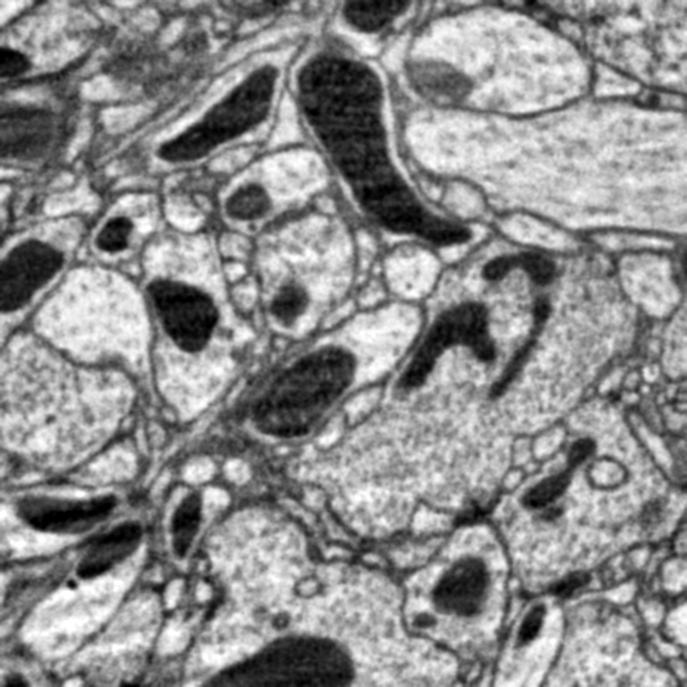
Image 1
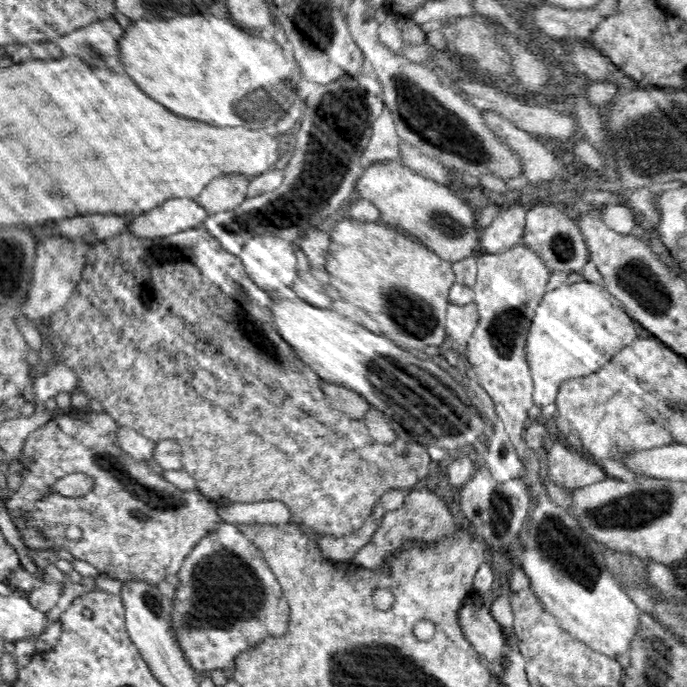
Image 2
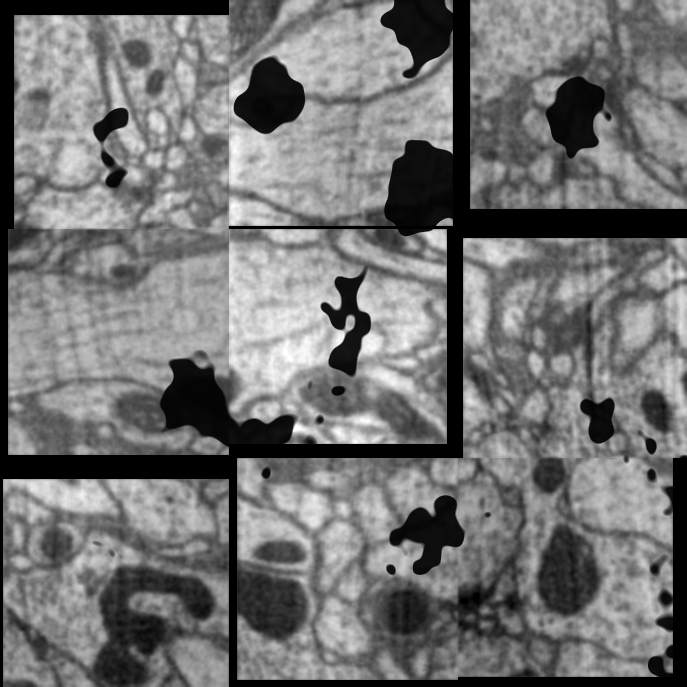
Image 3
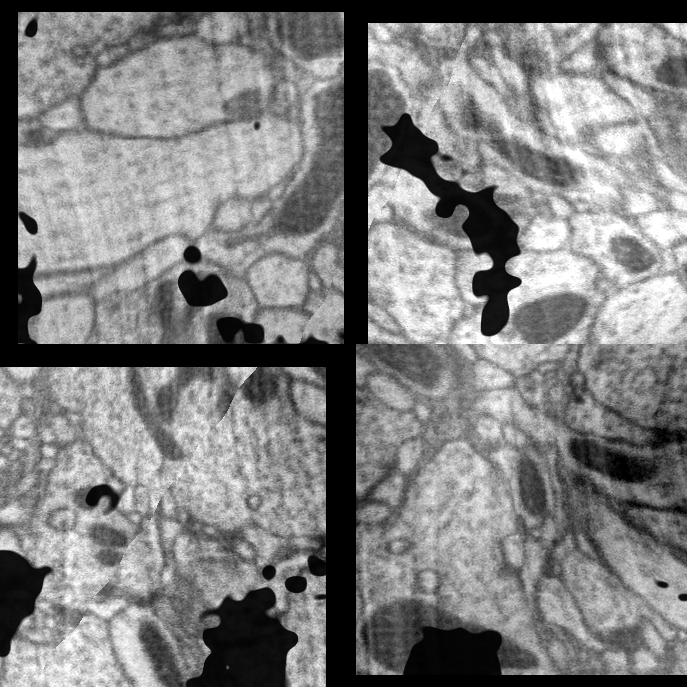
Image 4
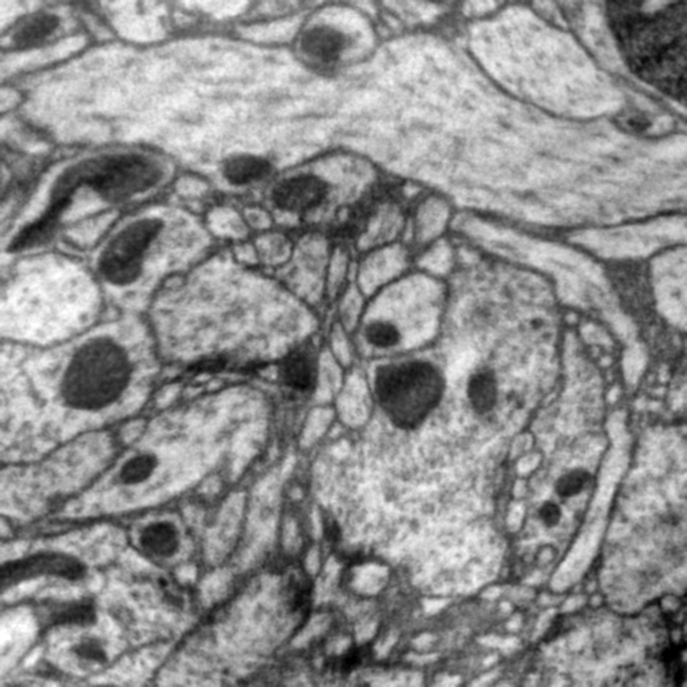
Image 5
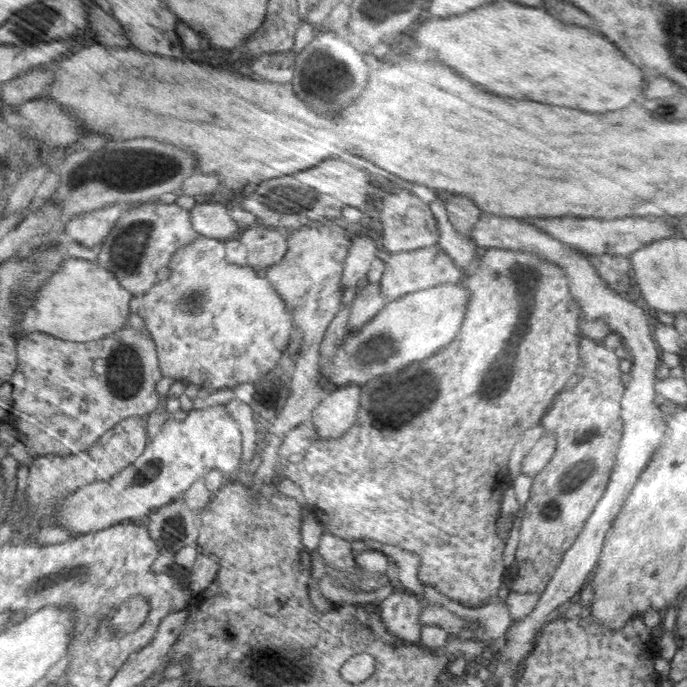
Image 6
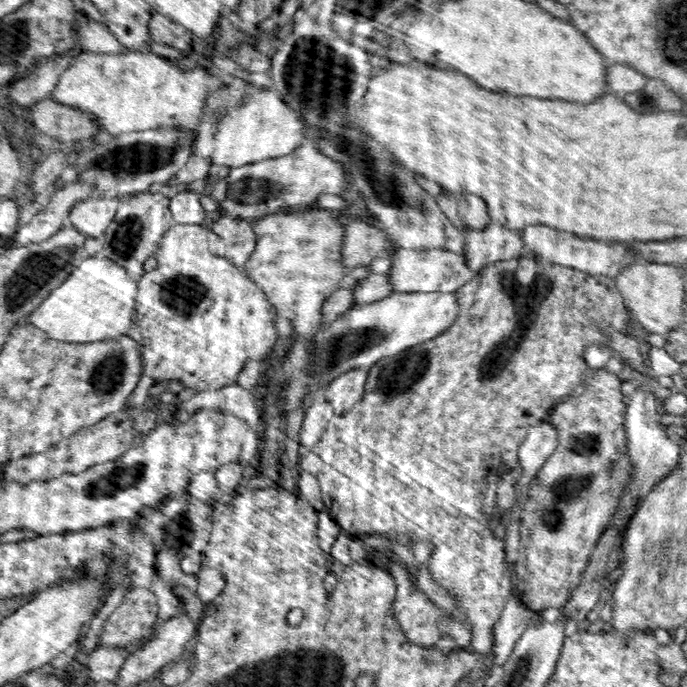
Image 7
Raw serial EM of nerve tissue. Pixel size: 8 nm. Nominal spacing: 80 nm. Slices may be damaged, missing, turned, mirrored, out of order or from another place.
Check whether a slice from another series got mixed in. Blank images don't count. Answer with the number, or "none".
none

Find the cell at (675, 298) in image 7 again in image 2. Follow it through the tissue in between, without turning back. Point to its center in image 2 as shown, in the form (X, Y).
(58, 269)

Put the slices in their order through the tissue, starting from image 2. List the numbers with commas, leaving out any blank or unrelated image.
2, 1, 4, 7, 6, 5, 3

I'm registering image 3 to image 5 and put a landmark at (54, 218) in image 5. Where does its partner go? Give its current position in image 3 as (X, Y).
(401, 420)

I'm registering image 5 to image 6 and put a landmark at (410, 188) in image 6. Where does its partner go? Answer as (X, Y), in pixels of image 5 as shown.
(394, 181)

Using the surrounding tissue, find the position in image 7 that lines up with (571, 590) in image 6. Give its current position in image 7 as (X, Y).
(582, 610)

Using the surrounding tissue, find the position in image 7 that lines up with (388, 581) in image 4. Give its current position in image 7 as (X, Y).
(329, 619)

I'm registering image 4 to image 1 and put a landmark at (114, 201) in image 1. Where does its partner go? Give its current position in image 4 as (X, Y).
(630, 222)

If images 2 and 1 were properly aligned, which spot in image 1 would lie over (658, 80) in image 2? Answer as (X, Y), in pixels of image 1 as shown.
(41, 72)

